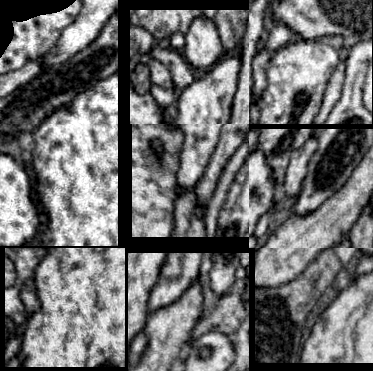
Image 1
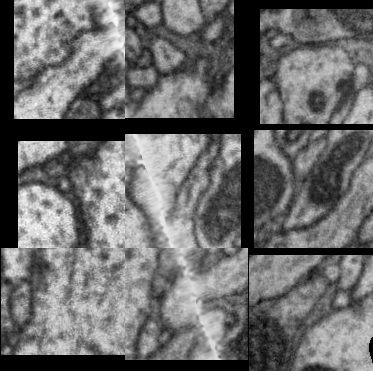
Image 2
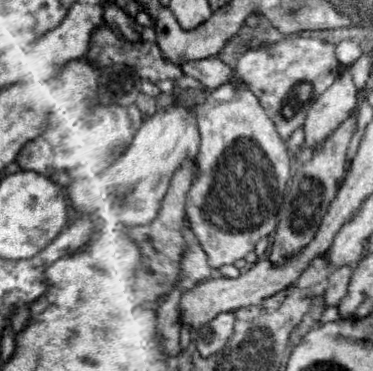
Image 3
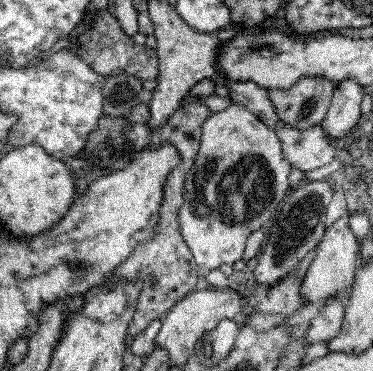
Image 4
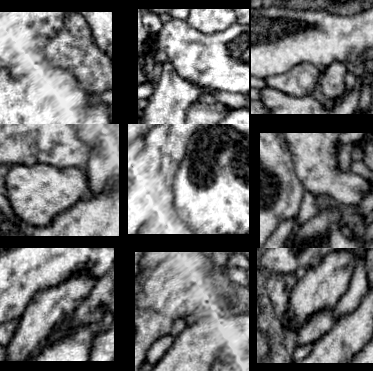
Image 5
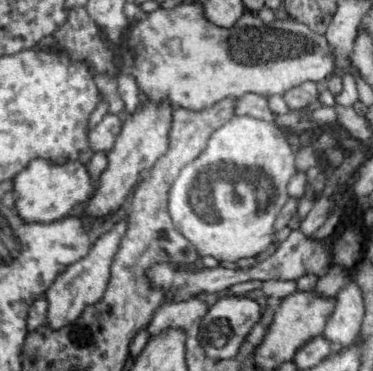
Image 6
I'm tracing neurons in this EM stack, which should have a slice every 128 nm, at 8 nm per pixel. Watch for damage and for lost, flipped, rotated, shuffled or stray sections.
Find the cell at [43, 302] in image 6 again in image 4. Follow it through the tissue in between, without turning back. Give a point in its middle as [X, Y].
[20, 350]

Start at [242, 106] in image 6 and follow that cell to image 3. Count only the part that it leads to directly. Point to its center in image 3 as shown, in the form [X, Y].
[108, 50]

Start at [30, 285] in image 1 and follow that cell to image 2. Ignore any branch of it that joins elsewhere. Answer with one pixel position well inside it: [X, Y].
[21, 300]

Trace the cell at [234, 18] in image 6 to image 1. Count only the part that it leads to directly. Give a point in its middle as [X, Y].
[203, 44]

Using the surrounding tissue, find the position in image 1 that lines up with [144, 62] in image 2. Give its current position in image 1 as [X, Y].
[166, 85]

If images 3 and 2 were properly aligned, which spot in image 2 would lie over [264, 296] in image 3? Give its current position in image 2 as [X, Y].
[263, 299]

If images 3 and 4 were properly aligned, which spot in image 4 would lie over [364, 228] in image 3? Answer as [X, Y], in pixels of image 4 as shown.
[367, 217]

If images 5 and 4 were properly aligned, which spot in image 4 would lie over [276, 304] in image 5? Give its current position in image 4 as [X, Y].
[264, 320]

